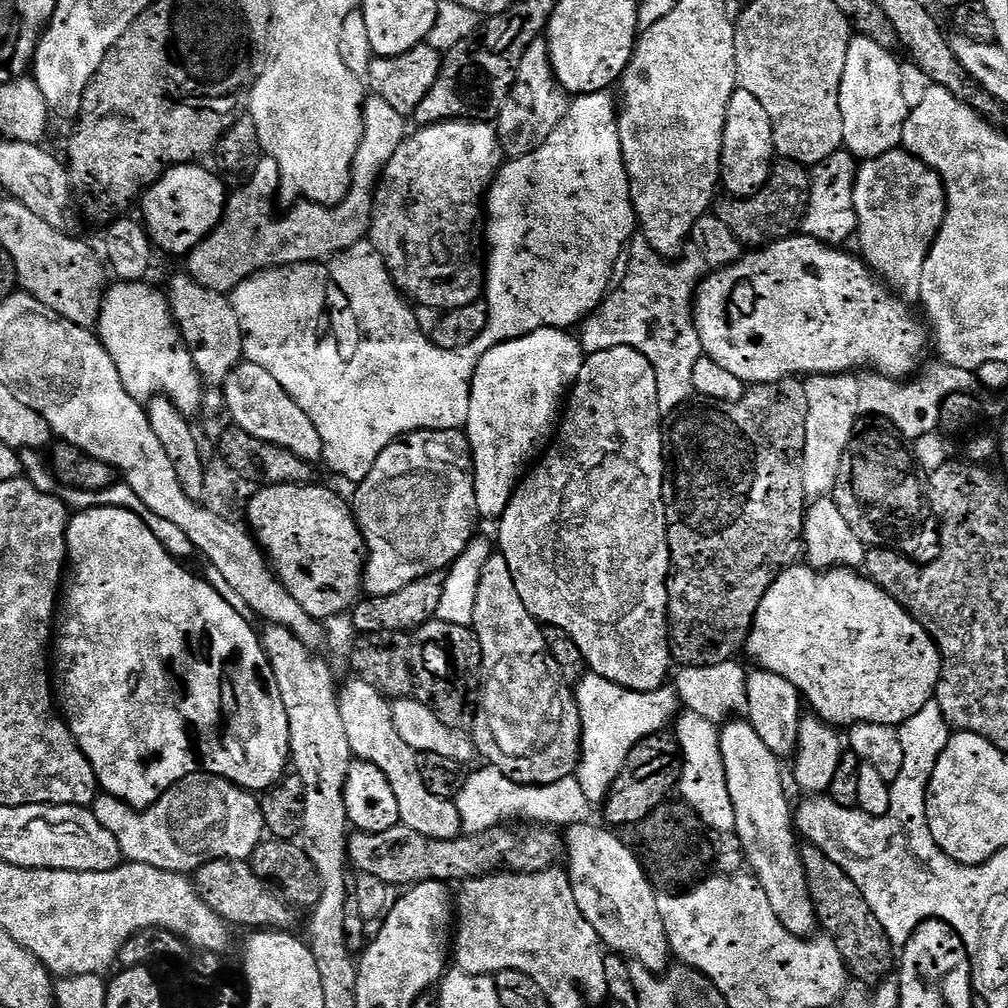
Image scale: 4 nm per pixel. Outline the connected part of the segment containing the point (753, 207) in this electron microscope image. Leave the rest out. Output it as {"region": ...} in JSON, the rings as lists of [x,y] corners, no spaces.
{"region":[[[781,159],[755,196],[724,198],[724,201],[721,199],[715,205],[714,215],[722,222],[726,222],[730,230],[734,230],[741,244],[752,250],[766,248],[801,231],[804,215],[808,213],[811,189],[812,177],[809,169],[805,165],[795,164],[792,160]]]}

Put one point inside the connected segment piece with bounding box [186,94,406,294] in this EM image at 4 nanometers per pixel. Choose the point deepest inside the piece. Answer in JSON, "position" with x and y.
{"position":[250,239]}

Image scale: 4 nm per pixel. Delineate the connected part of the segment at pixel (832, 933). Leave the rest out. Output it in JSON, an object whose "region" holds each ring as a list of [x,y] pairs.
{"region":[[[804,846],[801,847],[800,857],[806,870],[806,882],[819,927],[833,940],[849,973],[861,985],[875,986],[881,983],[891,973],[888,972],[891,968],[893,971],[894,946],[882,928],[882,922],[878,922],[878,914],[870,910],[870,902],[866,902],[866,898],[862,898],[862,890],[854,886],[854,878],[850,878],[850,874],[846,874],[838,862],[830,862],[822,850]]]}

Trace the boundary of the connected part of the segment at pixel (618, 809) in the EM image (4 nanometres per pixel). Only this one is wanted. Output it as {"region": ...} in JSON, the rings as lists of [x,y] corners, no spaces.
{"region":[[[656,732],[654,735],[646,737],[642,742],[638,742],[634,746],[634,750],[630,750],[618,778],[608,792],[607,800],[602,805],[604,816],[609,820],[607,823],[609,825],[632,824],[632,826],[639,826],[659,804],[665,803],[671,797],[668,795],[674,792],[674,789],[679,785],[680,772],[683,769],[684,757],[680,754],[680,743],[676,741],[675,735]]]}

